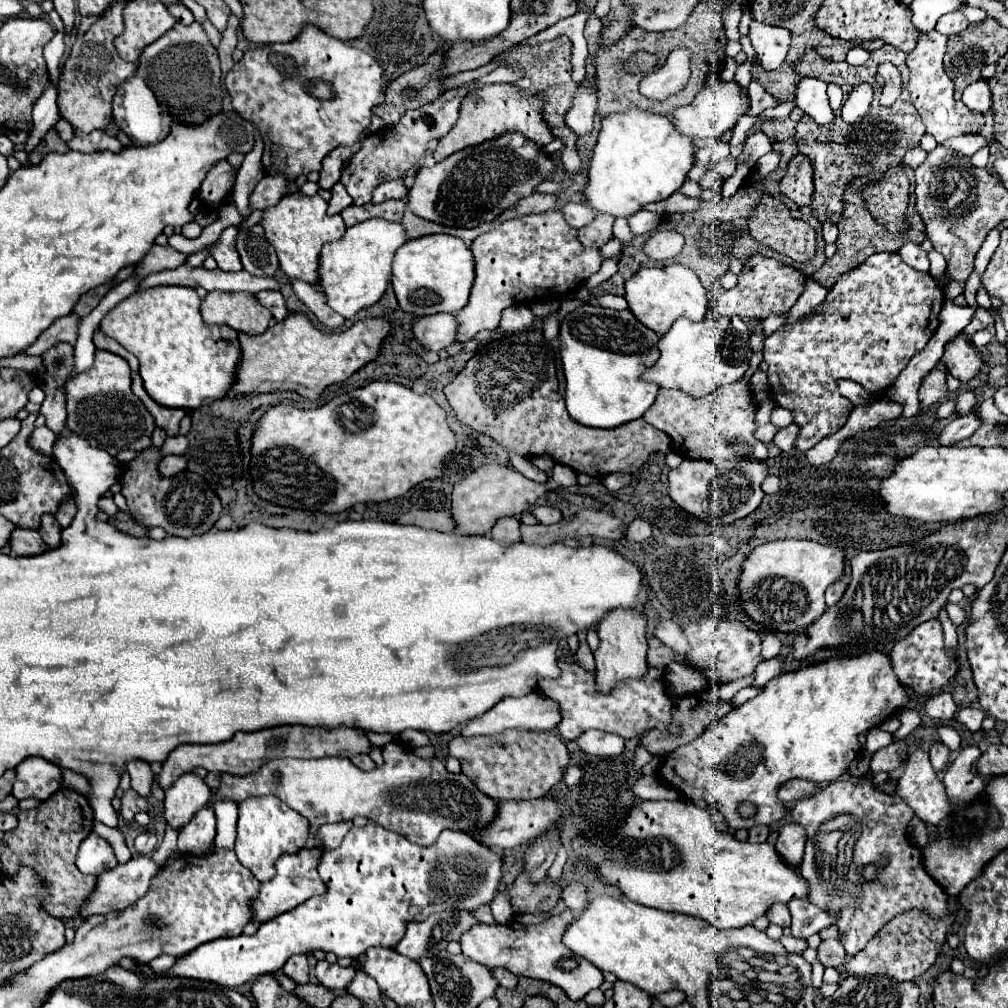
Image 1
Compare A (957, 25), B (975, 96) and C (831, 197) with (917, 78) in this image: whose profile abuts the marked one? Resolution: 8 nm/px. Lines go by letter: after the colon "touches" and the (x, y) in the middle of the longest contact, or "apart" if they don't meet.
A: touches (941, 33)
B: touches (970, 108)
C: touches (916, 110)

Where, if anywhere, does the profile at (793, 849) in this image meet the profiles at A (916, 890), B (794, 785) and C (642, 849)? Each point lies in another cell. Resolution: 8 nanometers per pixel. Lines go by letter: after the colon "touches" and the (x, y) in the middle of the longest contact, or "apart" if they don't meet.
A: touches (805, 839)
B: apart
C: touches (782, 858)

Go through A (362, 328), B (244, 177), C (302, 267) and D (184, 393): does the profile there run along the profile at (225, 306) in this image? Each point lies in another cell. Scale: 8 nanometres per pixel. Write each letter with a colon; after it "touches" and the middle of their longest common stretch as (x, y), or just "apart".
A: touches (255, 334)
B: apart
C: apart
D: touches (213, 324)

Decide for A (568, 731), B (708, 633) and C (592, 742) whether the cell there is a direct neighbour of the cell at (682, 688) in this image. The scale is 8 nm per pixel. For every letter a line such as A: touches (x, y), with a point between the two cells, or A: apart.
A: touches (668, 685)
B: touches (699, 671)
C: apart

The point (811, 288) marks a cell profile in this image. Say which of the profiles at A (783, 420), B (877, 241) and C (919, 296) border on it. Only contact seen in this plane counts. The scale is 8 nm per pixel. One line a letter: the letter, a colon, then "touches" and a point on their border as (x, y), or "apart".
A: apart
B: touches (818, 283)
C: touches (809, 314)

